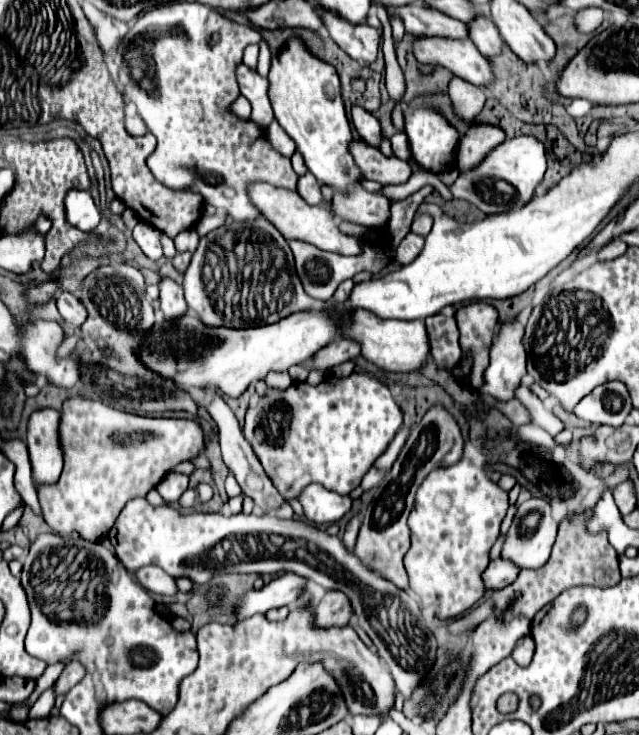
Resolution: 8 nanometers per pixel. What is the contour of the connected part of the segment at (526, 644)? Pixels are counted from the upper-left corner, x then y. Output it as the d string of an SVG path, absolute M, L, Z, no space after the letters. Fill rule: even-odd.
M530 635L521 639L516 645L516 649L512 651L512 657L516 659L518 665L528 665L532 661L534 655L535 643Z

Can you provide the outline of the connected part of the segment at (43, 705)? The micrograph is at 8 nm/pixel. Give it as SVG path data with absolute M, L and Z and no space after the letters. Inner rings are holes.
M50 687L50 689L46 689L46 691L40 695L40 699L38 699L38 701L34 703L34 707L28 711L28 719L44 719L46 715L50 715L52 707L54 707L54 691L52 691L52 687Z

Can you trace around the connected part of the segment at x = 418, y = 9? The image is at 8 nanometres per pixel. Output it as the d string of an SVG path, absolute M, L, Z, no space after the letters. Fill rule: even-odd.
M420 3L398 7L402 11L406 31L418 37L444 37L444 39L468 39L470 27L458 19L452 19L436 9L426 9Z

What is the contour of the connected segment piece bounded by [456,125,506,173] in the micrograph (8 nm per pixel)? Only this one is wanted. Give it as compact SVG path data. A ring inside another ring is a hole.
M476 125L472 127L464 137L462 137L462 143L460 143L460 149L458 149L458 163L456 163L456 169L460 173L468 173L472 171L474 167L478 167L486 155L496 149L502 141L506 139L504 131L498 129L498 127L492 127L492 125Z

